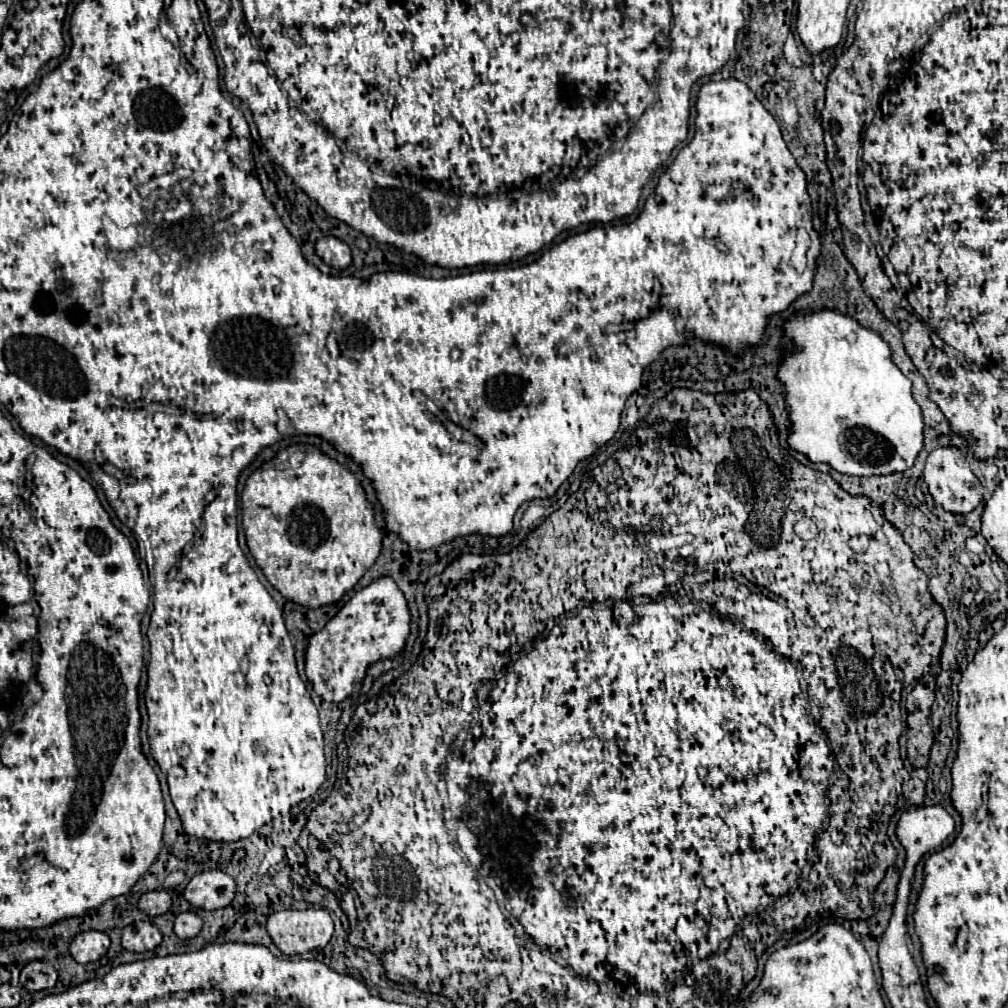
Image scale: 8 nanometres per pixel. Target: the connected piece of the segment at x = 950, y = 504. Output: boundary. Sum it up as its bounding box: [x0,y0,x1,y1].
[925,447,983,513]

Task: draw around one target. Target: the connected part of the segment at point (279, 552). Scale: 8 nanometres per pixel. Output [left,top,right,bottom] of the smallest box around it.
[241,444,381,607]

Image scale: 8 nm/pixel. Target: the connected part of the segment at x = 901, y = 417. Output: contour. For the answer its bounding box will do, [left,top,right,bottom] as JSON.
[777,311,923,477]

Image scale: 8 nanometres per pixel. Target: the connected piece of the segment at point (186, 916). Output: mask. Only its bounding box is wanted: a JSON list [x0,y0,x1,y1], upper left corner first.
[175,913,203,939]

